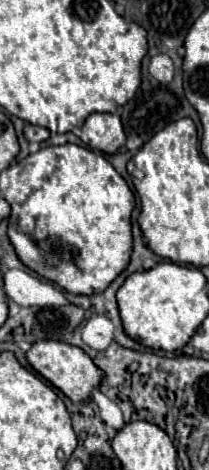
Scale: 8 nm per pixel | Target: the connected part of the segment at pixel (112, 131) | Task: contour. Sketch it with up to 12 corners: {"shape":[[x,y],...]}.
{"shape":[[90,114],[80,128],[88,148],[114,154],[126,142],[116,114]]}

